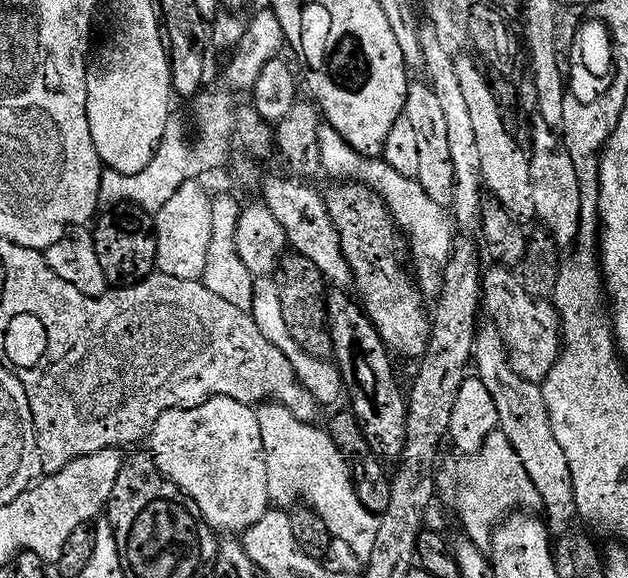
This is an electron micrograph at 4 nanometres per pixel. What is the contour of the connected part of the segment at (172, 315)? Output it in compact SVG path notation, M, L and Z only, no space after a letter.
M157 271L136 285L116 287L107 292L104 297L88 298L62 279L56 281L56 285L48 285L48 301L52 301L52 305L56 305L56 309L52 309L52 305L48 305L48 313L44 313L44 309L36 309L36 313L40 313L38 319L44 317L44 321L48 321L48 325L45 327L48 336L45 354L32 365L33 369L24 367L18 373L20 382L24 385L26 395L30 399L30 407L33 409L34 423L42 449L44 472L48 475L60 473L71 461L76 461L86 455L94 455L103 449L120 449L125 447L124 445L138 444L143 437L145 440L151 434L158 419L162 419L162 415L166 415L166 411L193 409L212 397L224 397L224 345L248 345L248 353L252 353L252 349L256 349L256 369L260 369L260 365L264 365L264 357L260 357L260 353L268 353L268 341L256 326L252 314L244 313L238 307L233 307L231 303L226 303L226 299L218 299L218 295L214 295L214 291L205 287L203 280L187 282Z

